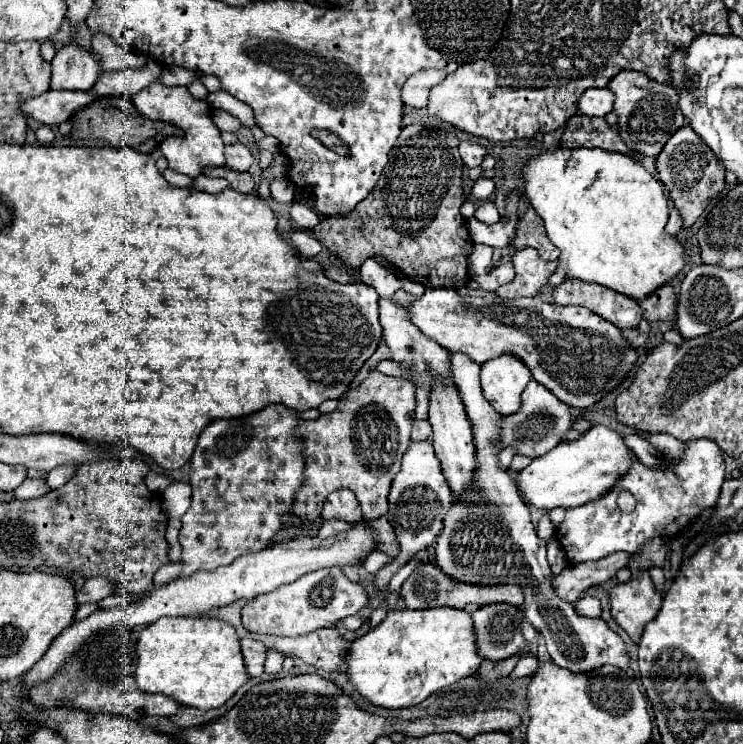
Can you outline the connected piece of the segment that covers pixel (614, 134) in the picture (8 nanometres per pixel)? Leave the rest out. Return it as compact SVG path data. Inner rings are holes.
M581 116L569 118L565 132L561 136L561 146L563 148L579 148L579 146L601 148L601 150L633 156L633 152L623 144L619 136L619 128L607 126L603 118L581 118Z

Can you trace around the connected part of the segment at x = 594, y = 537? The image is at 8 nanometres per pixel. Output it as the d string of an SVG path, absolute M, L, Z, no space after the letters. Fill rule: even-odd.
M693 438L683 442L685 450L679 458L663 458L659 468L647 468L639 458L631 458L631 468L623 474L615 486L583 506L569 508L565 520L559 524L555 538L563 546L571 564L595 562L613 552L637 552L653 538L673 538L689 524L693 524L705 510L717 504L721 484L725 480L723 450L709 438ZM621 490L629 490L635 496L635 512L621 512L617 496Z

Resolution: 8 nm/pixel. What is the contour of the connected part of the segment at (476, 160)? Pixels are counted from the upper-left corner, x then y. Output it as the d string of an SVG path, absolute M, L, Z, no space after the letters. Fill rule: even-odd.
M459 142L459 154L461 154L461 160L465 162L465 166L475 168L483 162L483 156L487 154L487 150L473 142Z

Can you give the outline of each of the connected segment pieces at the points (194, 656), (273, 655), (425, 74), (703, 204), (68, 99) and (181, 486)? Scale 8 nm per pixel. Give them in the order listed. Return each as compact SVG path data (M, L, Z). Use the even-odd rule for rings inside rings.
M159 618L139 634L135 684L143 692L159 692L183 706L211 710L225 704L247 680L239 638L223 620Z
M269 650L267 652L267 660L265 660L265 674L279 674L281 666L283 666L283 654L277 650Z
M421 70L421 72L413 74L401 88L403 104L411 106L411 108L425 108L429 90L435 84L443 82L445 76L447 76L445 70Z
M689 126L679 128L667 140L655 160L655 166L659 180L669 190L669 196L683 218L683 228L691 228L703 214L711 198L715 198L725 186L725 170L721 170L721 164L717 162L715 154L709 150L709 146L705 146L705 142L701 142L701 138Z
M47 90L45 94L31 98L23 104L23 114L39 120L45 126L53 126L69 120L75 112L95 102L99 96L93 90Z
M173 482L163 494L161 494L161 506L167 516L181 518L189 504L191 504L191 486L185 482Z

